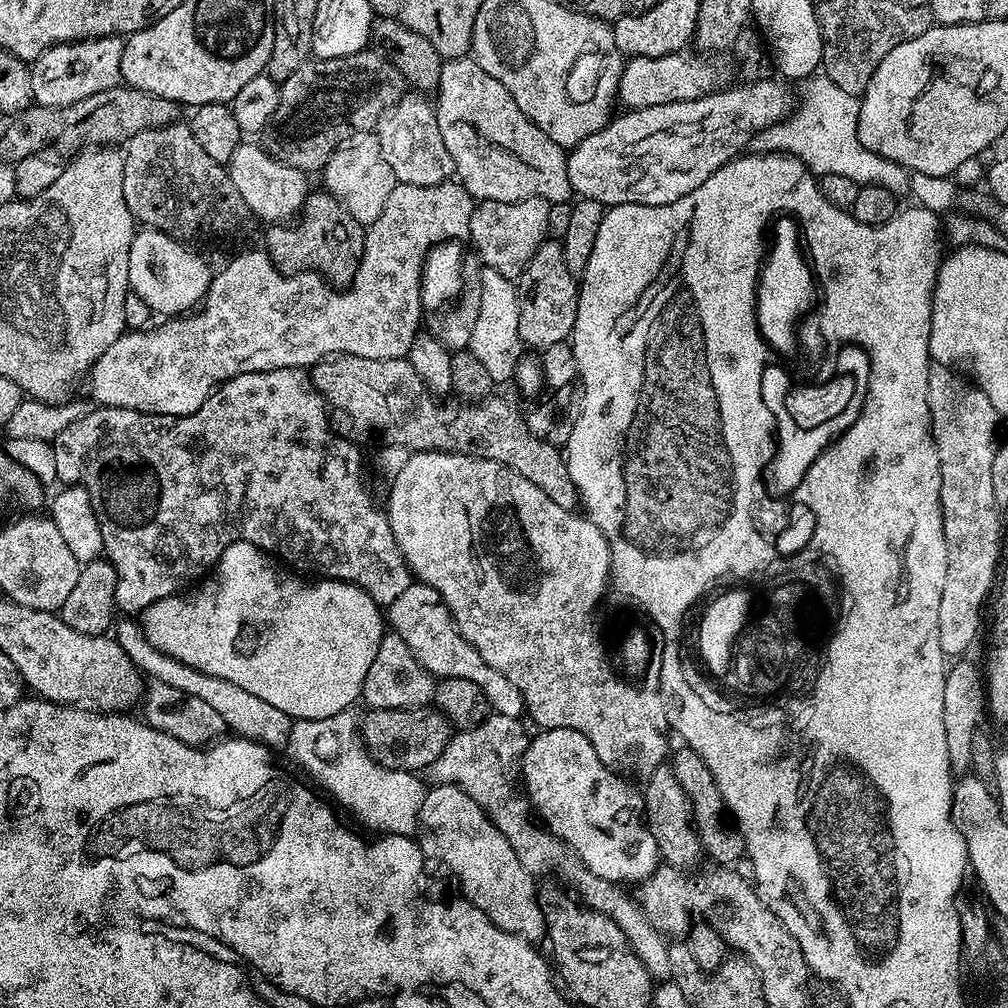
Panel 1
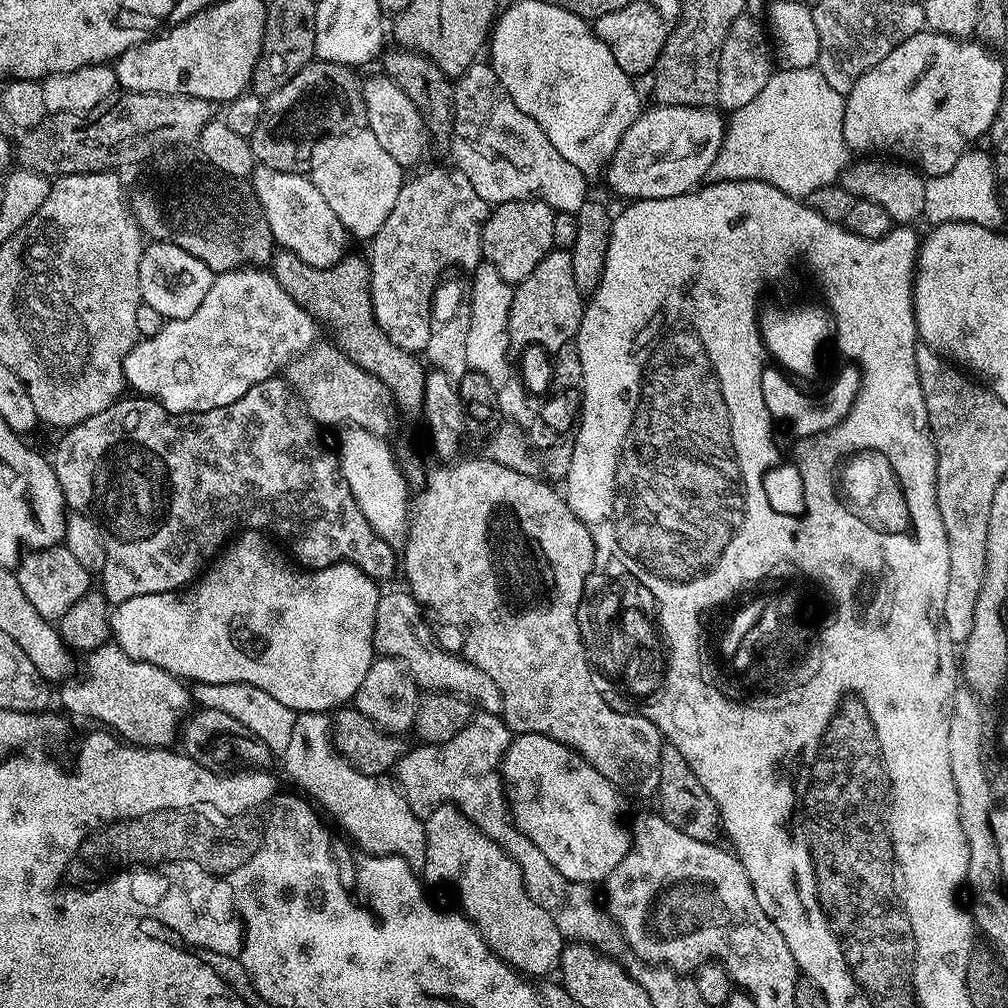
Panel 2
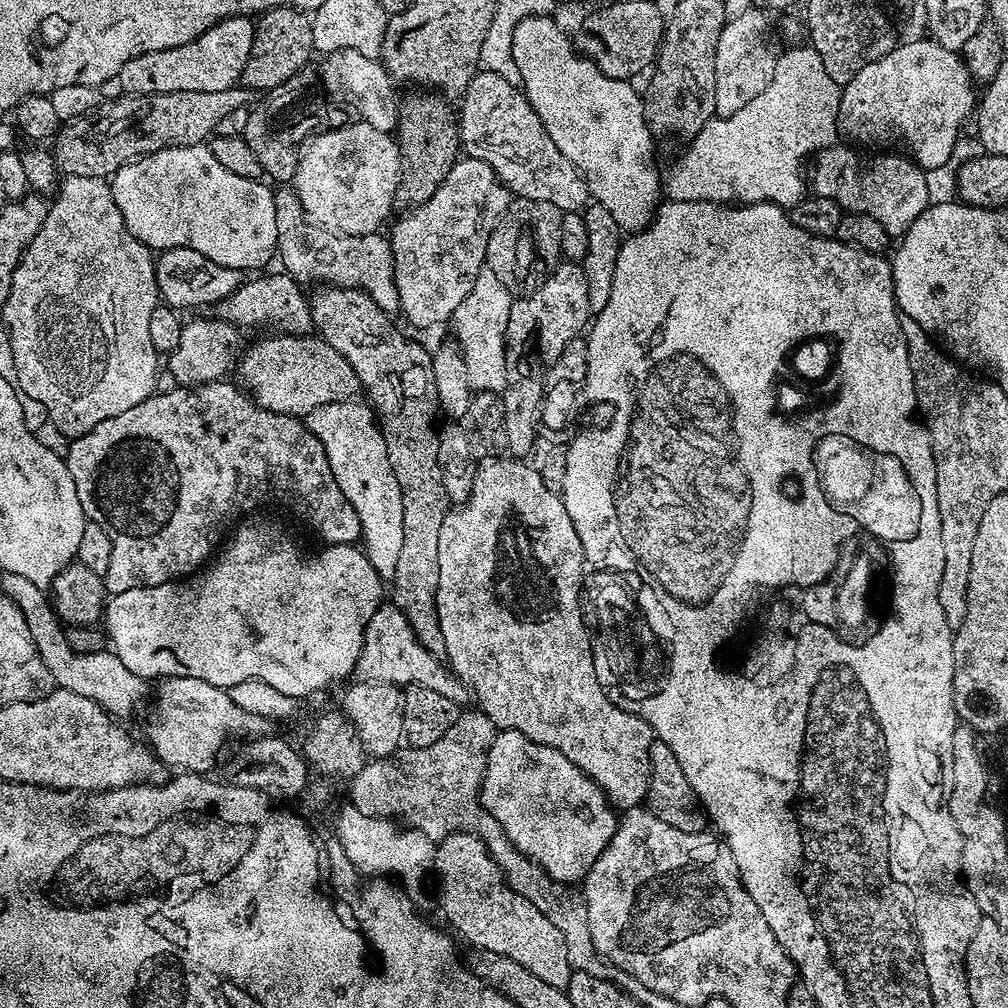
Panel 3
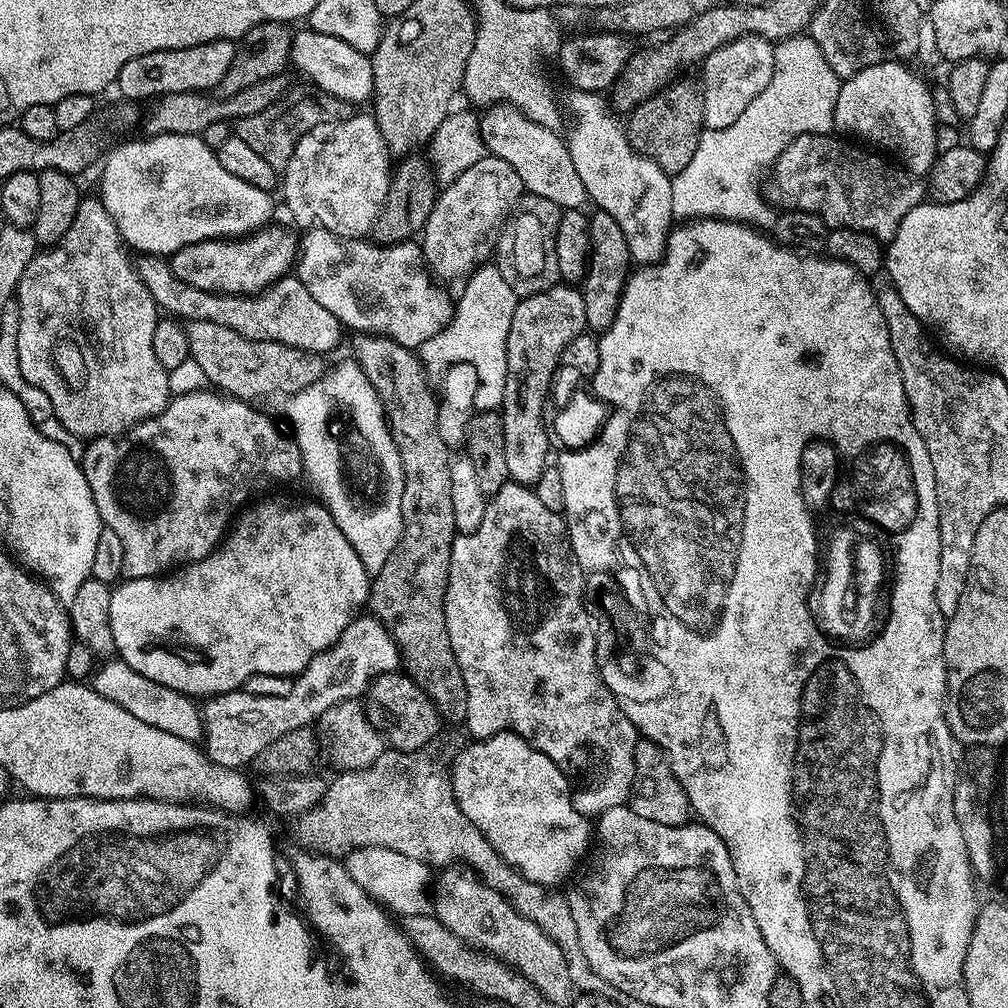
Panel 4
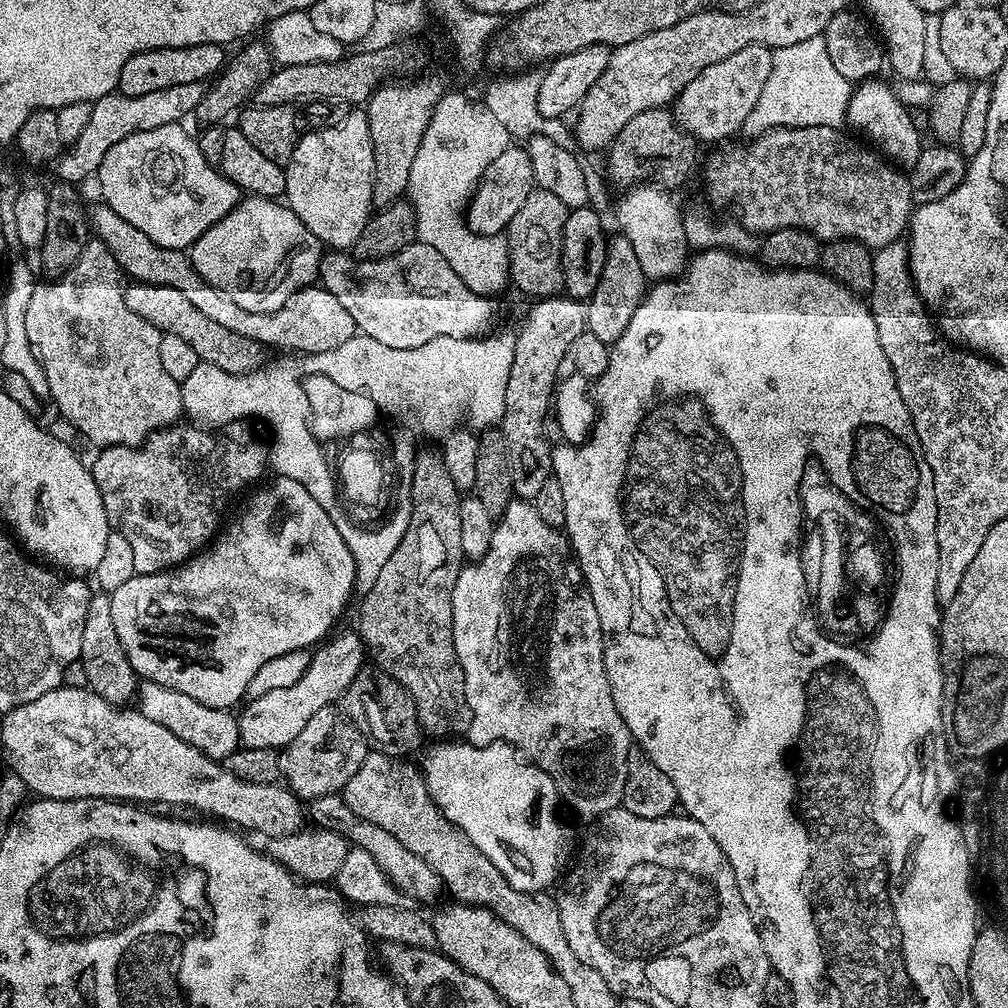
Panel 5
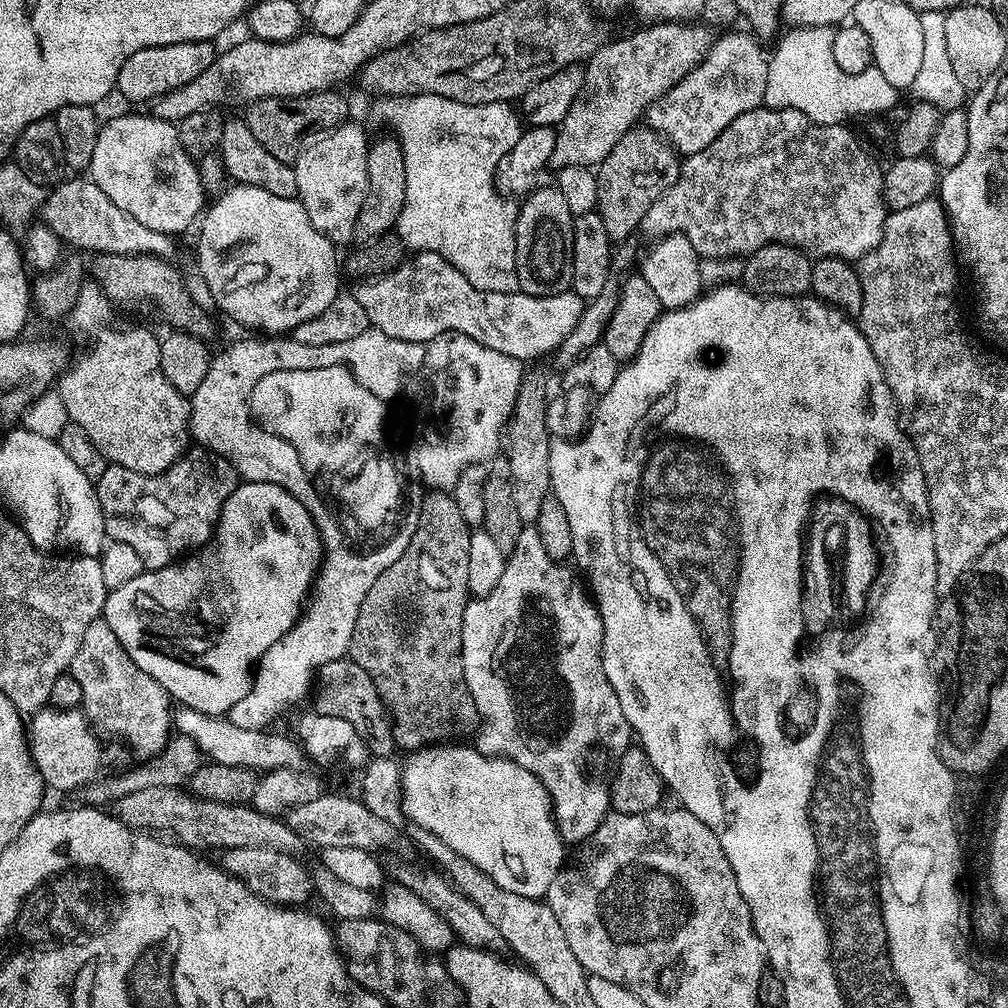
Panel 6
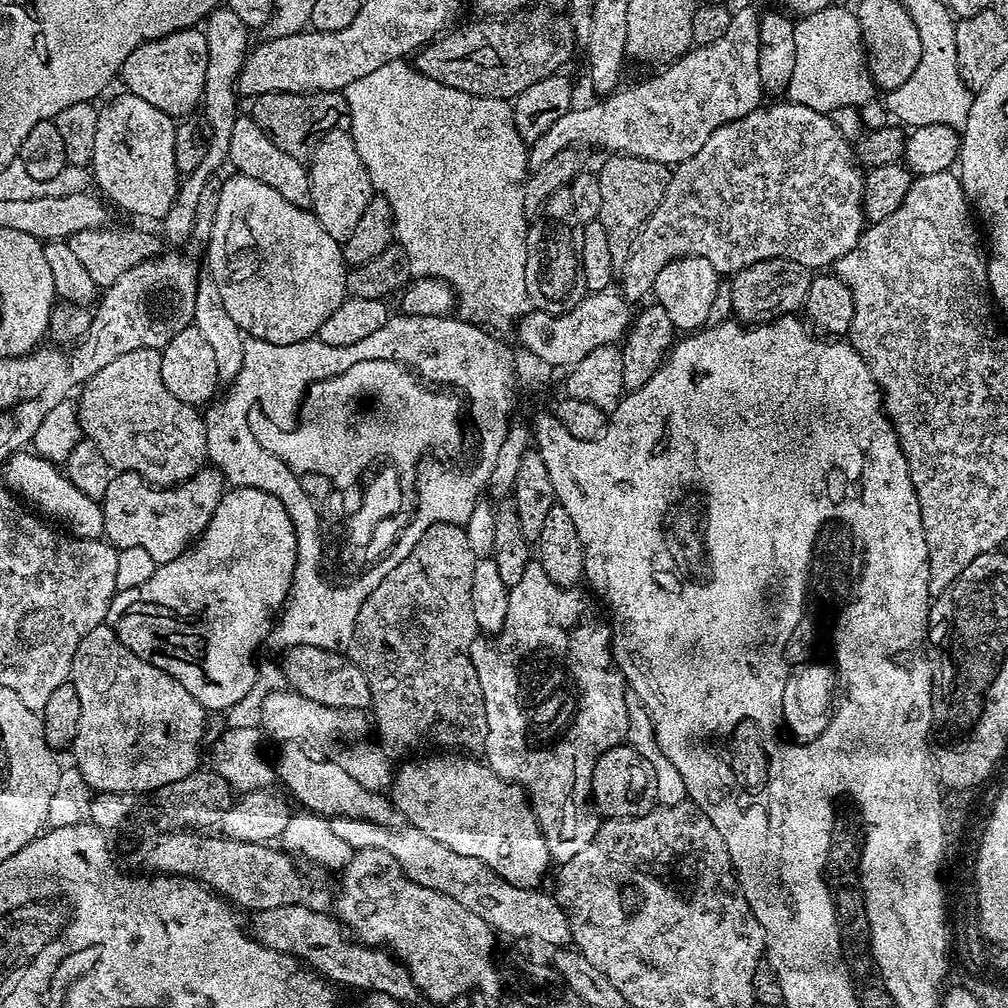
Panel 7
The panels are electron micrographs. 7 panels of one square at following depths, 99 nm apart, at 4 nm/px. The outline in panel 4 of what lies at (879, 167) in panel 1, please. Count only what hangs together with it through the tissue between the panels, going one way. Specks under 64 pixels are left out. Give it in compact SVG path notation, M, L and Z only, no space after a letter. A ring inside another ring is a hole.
M801 34L791 36L788 40L779 41L774 47L774 74L770 78L770 86L766 86L766 90L762 90L762 94L758 94L758 98L754 98L754 102L750 102L750 106L746 106L746 110L742 110L742 114L738 114L738 122L725 128L705 128L698 138L698 146L694 149L694 155L690 157L690 162L686 162L686 166L682 166L682 170L678 170L672 176L672 214L677 221L687 222L697 218L701 220L733 220L739 224L750 224L753 228L768 230L776 223L778 215L777 209L760 193L760 175L765 175L766 170L771 169L776 163L776 159L782 154L782 150L786 150L786 146L790 146L790 142L794 142L794 138L799 136L809 136L810 134L818 134L819 136L831 133L834 128L834 106L838 102L838 90L840 89L841 77L834 74L834 70L830 70L830 62L826 62L826 58L822 58L822 50L818 50L818 42L814 42L814 38L810 34Z

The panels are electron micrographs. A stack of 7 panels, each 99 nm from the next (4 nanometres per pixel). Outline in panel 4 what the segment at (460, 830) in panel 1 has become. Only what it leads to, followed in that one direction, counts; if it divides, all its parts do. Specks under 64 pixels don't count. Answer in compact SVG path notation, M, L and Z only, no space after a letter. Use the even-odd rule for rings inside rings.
M449 866L439 873L434 880L432 897L434 914L458 938L462 938L472 948L481 948L504 964L516 968L550 1002L557 1006L571 1005L574 989L570 982L570 970L558 942L554 942L530 918L518 914L514 906L500 892L486 886L479 876L467 866Z

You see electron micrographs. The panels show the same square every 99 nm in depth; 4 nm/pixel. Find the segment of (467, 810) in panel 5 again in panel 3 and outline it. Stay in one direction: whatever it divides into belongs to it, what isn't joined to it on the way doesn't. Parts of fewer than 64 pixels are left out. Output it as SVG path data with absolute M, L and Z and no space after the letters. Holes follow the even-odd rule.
M509 728L497 731L488 751L486 770L480 783L480 805L502 828L513 847L538 864L550 878L569 886L579 885L590 866L598 862L598 854L606 850L618 819L604 792L564 754Z

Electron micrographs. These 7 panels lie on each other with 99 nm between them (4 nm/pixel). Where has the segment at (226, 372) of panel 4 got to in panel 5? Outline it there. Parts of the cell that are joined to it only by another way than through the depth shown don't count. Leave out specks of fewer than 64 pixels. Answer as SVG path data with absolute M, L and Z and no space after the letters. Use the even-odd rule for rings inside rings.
M132 282L125 287L124 297L134 314L146 318L146 322L150 322L150 326L154 326L162 334L174 334L174 338L183 338L203 363L217 364L222 370L239 376L245 376L261 367L261 344L250 338L242 338L242 334L234 334L234 330L224 328L219 322L213 322L178 290L170 286Z

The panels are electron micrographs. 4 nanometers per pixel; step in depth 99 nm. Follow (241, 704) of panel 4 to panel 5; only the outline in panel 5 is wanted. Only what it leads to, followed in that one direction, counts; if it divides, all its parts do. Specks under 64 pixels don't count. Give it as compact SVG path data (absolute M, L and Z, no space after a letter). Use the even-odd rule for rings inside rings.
M355 631L348 632L345 636L335 636L321 643L311 653L308 669L302 678L298 678L298 682L294 682L294 686L251 697L243 705L244 713L239 713L238 716L243 747L283 750L290 742L294 742L294 738L298 738L298 734L302 734L306 722L310 722L318 710L335 705L343 697L350 682L354 682L356 675L365 667L366 653L363 640Z

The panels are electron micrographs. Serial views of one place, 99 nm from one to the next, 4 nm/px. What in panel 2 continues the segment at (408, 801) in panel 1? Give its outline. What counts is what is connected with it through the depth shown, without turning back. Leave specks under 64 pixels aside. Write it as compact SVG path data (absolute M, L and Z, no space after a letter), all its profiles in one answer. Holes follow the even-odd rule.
M325 713L296 715L294 731L282 760L289 778L297 784L295 787L311 797L325 813L328 811L349 832L351 843L360 851L371 852L373 856L400 856L412 869L423 869L426 862L424 820L416 817L417 809L408 803L407 795L399 787L383 784L383 779L354 770L340 756L334 743L333 721Z

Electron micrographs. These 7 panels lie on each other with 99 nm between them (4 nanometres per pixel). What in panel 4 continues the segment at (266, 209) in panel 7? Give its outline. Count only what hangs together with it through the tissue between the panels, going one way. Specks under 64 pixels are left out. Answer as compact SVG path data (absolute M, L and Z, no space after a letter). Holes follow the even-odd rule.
M272 222L263 228L257 228L254 232L249 232L247 236L194 242L182 250L173 252L170 263L172 272L178 279L190 286L198 286L198 290L227 292L230 296L251 296L263 292L274 281L289 275L293 271L297 255L298 236L295 236L290 229L279 228L276 222Z

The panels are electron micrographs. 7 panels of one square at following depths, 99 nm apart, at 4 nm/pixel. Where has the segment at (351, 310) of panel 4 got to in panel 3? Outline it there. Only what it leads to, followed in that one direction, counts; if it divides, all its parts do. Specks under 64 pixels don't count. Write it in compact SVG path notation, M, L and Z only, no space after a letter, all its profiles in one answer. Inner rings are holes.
M288 186L276 192L274 215L278 221L278 260L284 263L283 271L293 280L317 280L320 286L356 288L372 298L383 312L392 314L399 309L392 242L387 235L371 232L365 236L346 236L314 224L304 215L304 207L295 191Z

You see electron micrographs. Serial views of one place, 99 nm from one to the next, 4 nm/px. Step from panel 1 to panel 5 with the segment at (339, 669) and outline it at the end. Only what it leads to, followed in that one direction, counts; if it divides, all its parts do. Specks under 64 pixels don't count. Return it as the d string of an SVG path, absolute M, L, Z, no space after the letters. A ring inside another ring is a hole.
M276 476L273 481L273 484L258 489L245 502L240 516L234 517L229 522L228 529L226 524L223 531L192 559L185 560L184 563L177 564L175 568L166 572L155 572L145 576L138 574L130 578L130 582L118 586L118 590L110 593L112 597L110 614L114 618L114 630L118 630L118 642L122 642L122 650L126 650L126 658L137 677L153 680L156 684L166 686L170 690L179 690L181 694L190 694L190 698L194 698L194 702L202 702L202 706L228 710L233 707L231 704L239 705L248 696L250 678L254 678L254 674L258 674L258 670L262 670L266 662L287 652L311 649L319 645L333 631L331 628L335 626L336 619L343 614L348 599L354 596L356 567L350 548L346 546L346 542L342 542L342 534L338 534L338 526L330 522L326 510L318 506L317 500L308 493L306 486L302 486L302 482L294 482L294 478L285 476Z

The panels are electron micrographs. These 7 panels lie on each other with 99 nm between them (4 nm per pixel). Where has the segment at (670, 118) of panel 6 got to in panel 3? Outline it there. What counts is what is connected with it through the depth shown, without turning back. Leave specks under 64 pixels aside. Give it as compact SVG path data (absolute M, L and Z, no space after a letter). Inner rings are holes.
M745 7L745 12L740 12L736 17L725 19L722 34L718 34L718 50L714 54L714 106L716 116L729 116L738 114L746 102L751 102L770 86L770 78L774 78L774 66L778 55L777 49L772 49L772 32L768 29L769 17L764 9Z

